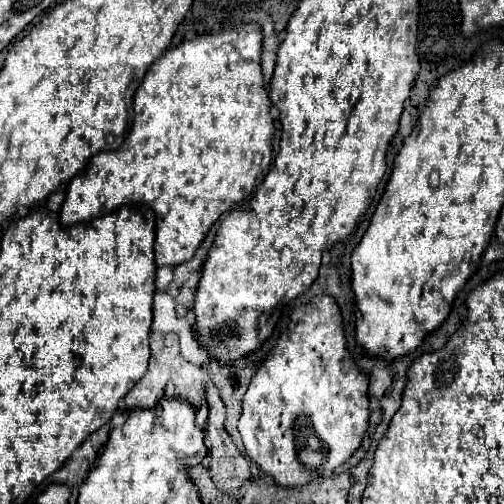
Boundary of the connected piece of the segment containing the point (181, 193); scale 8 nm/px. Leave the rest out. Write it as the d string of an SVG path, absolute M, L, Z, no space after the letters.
M241 25L167 49L151 65L133 97L135 117L125 143L117 151L97 153L85 173L71 179L65 187L65 201L59 211L61 227L89 223L121 205L147 205L155 213L155 265L165 267L189 261L211 225L225 211L251 199L259 175L271 163L275 127L261 75L261 39L257 25Z

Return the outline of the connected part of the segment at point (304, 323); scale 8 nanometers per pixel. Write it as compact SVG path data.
M323 295L305 307L295 307L287 331L277 339L271 355L259 367L243 397L239 433L247 455L265 475L271 475L279 487L309 485L323 475L325 461L327 467L339 467L359 449L369 423L367 385L367 375L355 367L345 347L341 313L335 299Z

